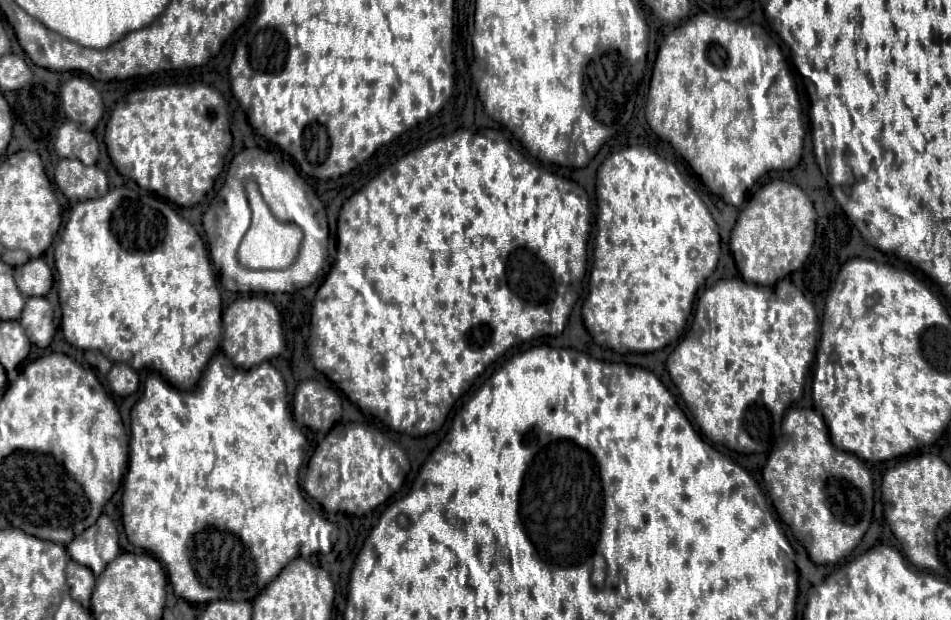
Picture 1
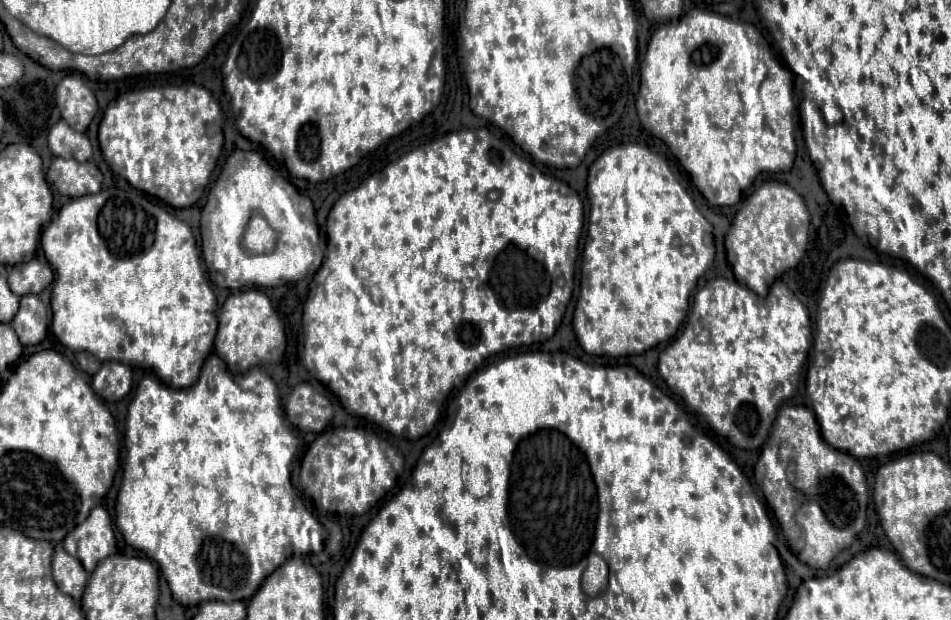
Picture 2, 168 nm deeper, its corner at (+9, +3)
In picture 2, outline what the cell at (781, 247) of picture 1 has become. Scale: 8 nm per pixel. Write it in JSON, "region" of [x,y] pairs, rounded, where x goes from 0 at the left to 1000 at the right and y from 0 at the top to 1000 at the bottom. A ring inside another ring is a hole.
{"region":[[[803,294],[781,326],[762,381],[764,419],[771,432],[773,452],[794,468],[798,477],[807,474],[815,448],[836,432],[845,413],[850,395],[851,361],[851,342],[840,310],[823,294]]]}

